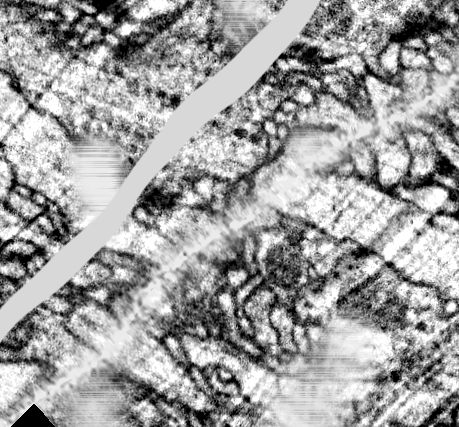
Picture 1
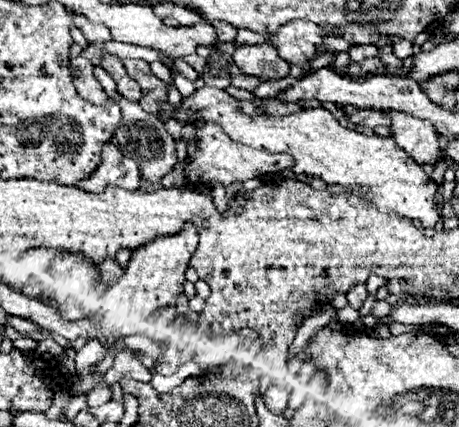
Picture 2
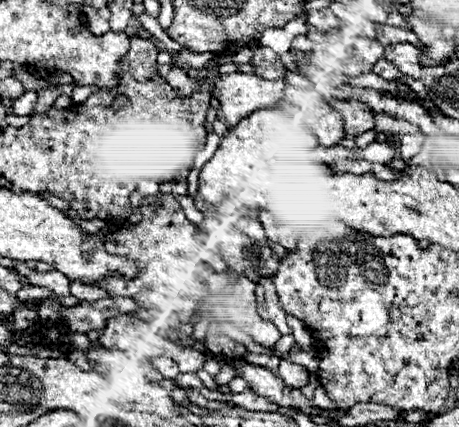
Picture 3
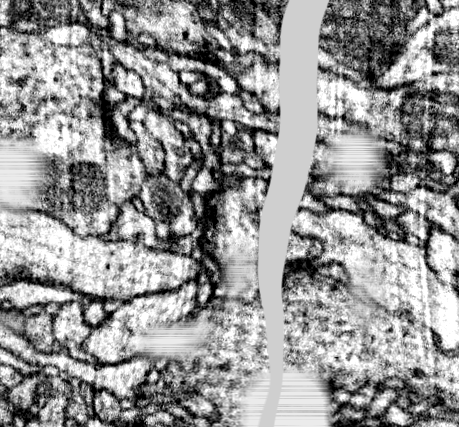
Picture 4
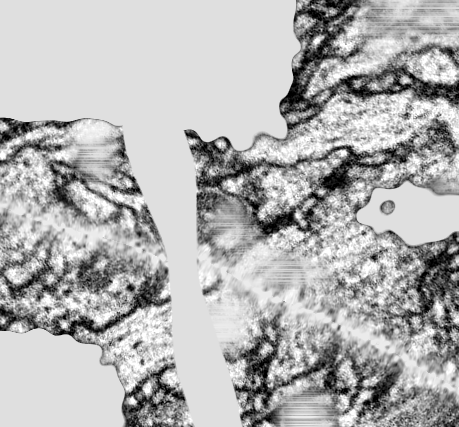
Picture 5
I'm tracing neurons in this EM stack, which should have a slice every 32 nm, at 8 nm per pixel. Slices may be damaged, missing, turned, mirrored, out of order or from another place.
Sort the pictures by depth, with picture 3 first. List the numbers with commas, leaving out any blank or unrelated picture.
3, 4, 1, 2, 5

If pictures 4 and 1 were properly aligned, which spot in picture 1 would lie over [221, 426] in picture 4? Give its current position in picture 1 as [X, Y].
[211, 28]

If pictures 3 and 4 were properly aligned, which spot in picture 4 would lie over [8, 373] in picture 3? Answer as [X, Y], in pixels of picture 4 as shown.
[429, 130]

